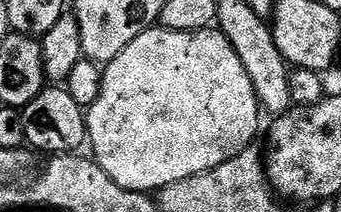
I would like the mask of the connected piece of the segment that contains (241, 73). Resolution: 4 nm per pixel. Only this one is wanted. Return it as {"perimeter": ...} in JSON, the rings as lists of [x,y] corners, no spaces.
{"perimeter":[[[162,27],[147,29],[117,59],[106,62],[102,75],[101,91],[85,113],[87,141],[93,159],[117,187],[154,194],[181,179],[221,167],[221,163],[252,148],[251,140],[259,133],[261,106],[253,91],[253,79],[249,79],[245,63],[237,59],[237,51],[233,51],[229,39],[218,28],[199,29],[195,33]]]}

